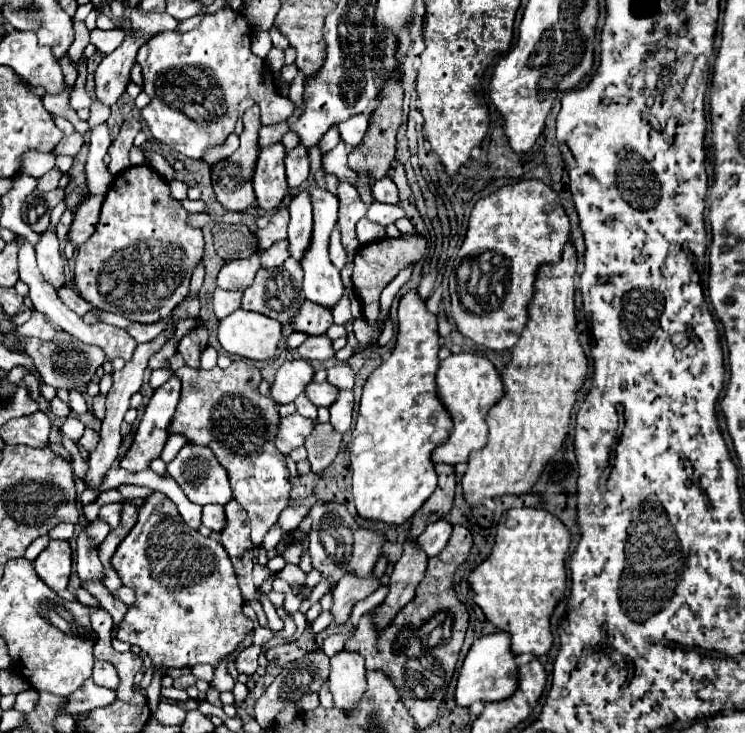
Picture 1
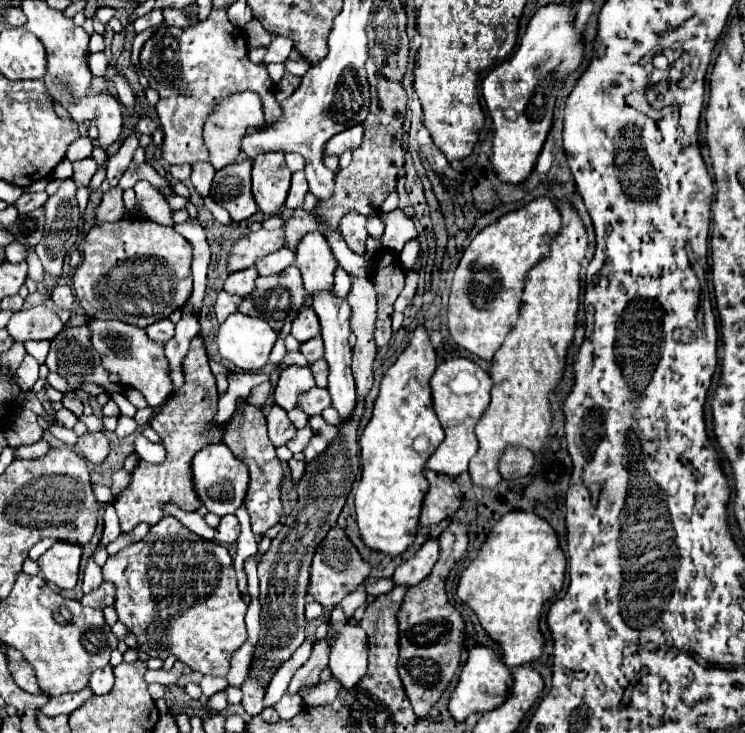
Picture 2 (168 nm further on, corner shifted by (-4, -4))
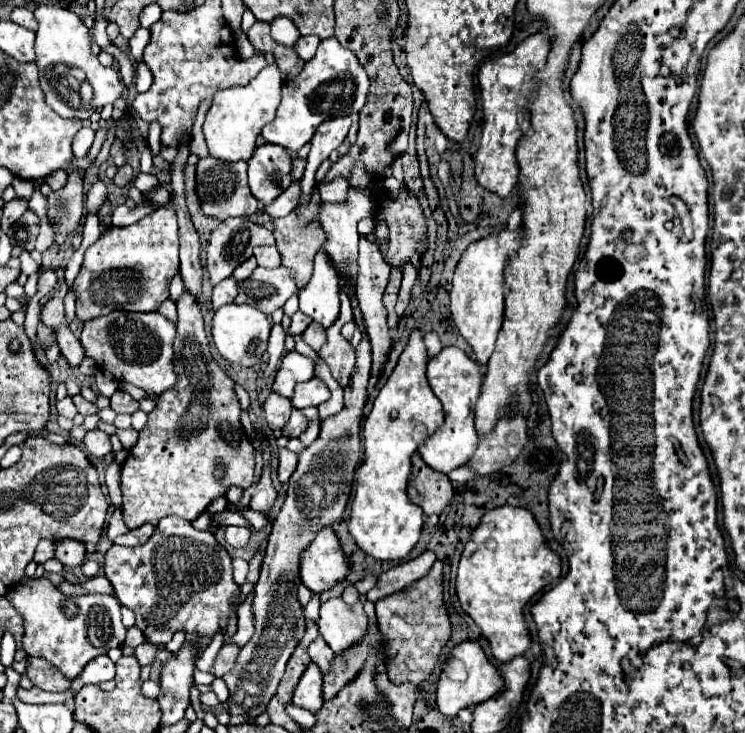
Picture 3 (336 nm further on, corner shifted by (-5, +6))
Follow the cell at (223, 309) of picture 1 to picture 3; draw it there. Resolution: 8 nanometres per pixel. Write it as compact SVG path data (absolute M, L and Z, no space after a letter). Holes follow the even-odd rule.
M228 277L224 281L220 281L214 287L214 295L212 295L212 305L214 309L220 309L222 305L228 305L234 301L234 297L238 295L238 283L234 277Z

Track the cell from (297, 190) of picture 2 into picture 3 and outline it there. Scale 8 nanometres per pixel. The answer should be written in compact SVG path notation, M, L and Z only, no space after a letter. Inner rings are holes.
M294 181L276 201L266 205L264 211L270 217L284 217L298 205L298 201L300 201L300 181Z

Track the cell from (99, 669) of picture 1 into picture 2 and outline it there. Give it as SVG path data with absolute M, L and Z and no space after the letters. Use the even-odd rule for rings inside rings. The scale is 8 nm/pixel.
M111 665L93 671L93 675L89 677L89 689L95 691L95 695L105 695L113 689L113 669Z

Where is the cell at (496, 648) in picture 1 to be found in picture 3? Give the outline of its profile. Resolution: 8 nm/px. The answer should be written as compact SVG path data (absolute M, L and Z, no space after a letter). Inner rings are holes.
M464 641L452 649L450 659L446 661L446 667L438 679L438 689L436 689L438 709L446 717L456 717L456 713L460 709L474 707L486 699L494 697L496 693L500 693L502 683L504 683L504 679L502 679L500 669L486 657L480 643L478 641Z

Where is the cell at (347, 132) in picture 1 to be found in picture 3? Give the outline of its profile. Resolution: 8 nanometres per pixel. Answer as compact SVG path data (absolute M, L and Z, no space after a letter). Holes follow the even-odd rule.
M338 117L338 121L326 121L326 125L318 129L314 141L310 141L312 149L306 159L306 171L302 179L314 179L314 171L320 167L320 163L326 161L328 155L344 143L350 125L352 125L350 117Z

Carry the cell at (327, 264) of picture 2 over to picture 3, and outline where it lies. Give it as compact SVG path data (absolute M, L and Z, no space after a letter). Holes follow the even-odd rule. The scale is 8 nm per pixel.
M320 249L314 257L312 277L308 285L298 293L300 311L310 315L314 321L322 323L324 327L330 327L336 321L340 309L338 283L340 277L330 263L330 255L324 249Z

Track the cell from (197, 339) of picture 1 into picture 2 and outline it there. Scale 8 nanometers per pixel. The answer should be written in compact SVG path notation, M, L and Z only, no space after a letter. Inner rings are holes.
M197 335L191 341L191 347L183 359L183 375L185 383L173 399L169 399L157 415L151 419L151 427L159 433L161 445L167 451L165 463L161 465L151 465L145 463L143 459L137 463L135 471L131 473L131 483L125 487L125 491L115 499L115 509L119 515L121 531L129 533L133 531L139 523L149 523L155 525L169 513L163 509L163 505L173 503L185 513L193 513L199 507L203 507L201 499L197 499L197 493L193 491L193 475L191 475L191 461L197 451L201 451L207 445L221 443L225 435L225 423L215 423L215 413L217 413L217 401L219 401L219 391L215 385L215 377L209 369L209 359L205 353L203 339Z

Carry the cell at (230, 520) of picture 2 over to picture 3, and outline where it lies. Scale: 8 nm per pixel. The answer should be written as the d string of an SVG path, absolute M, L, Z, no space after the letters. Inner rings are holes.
M226 527L224 531L226 535L226 541L232 545L232 547L244 547L248 543L248 537L250 537L250 529L248 527Z

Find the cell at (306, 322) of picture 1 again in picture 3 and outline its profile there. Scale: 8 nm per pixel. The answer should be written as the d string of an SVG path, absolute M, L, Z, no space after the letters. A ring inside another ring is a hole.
M296 311L292 315L292 325L290 325L290 333L292 335L300 335L306 331L306 327L312 323L312 317L306 317L302 311Z

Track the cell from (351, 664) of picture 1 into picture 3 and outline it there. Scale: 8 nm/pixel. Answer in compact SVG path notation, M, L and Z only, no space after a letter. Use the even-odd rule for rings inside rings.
M334 597L320 605L318 627L330 649L340 655L358 645L360 639L366 635L368 617L362 609L362 603L348 607L342 597Z

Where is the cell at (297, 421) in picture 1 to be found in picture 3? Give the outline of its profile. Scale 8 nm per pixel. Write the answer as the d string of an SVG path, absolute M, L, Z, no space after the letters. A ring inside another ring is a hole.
M270 393L266 403L262 405L264 409L264 419L270 425L272 431L280 431L286 427L292 411L292 403L286 397L280 397L278 393Z

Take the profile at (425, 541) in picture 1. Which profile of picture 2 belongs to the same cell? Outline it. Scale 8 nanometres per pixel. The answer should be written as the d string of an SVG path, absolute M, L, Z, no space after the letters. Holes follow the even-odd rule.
M427 539L425 545L405 563L401 563L395 573L393 573L393 583L399 587L413 587L417 583L421 583L433 569L433 565L439 559L439 541L435 539Z

